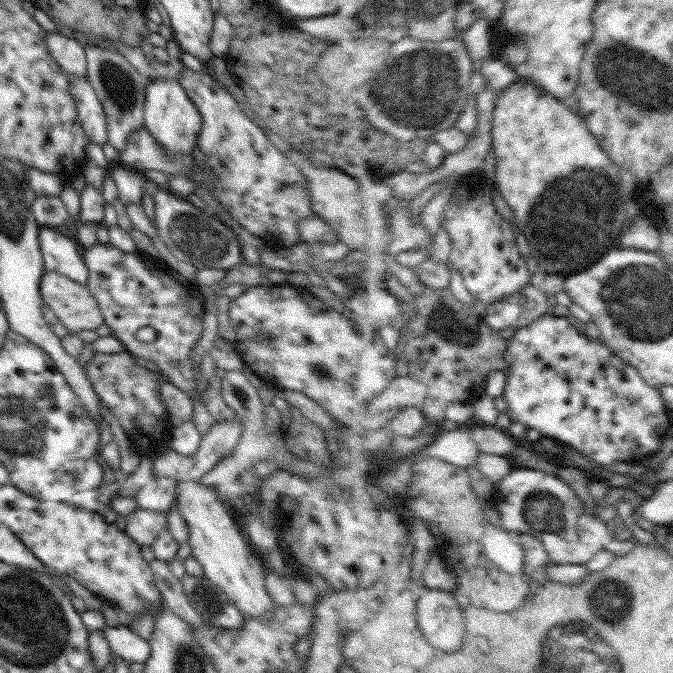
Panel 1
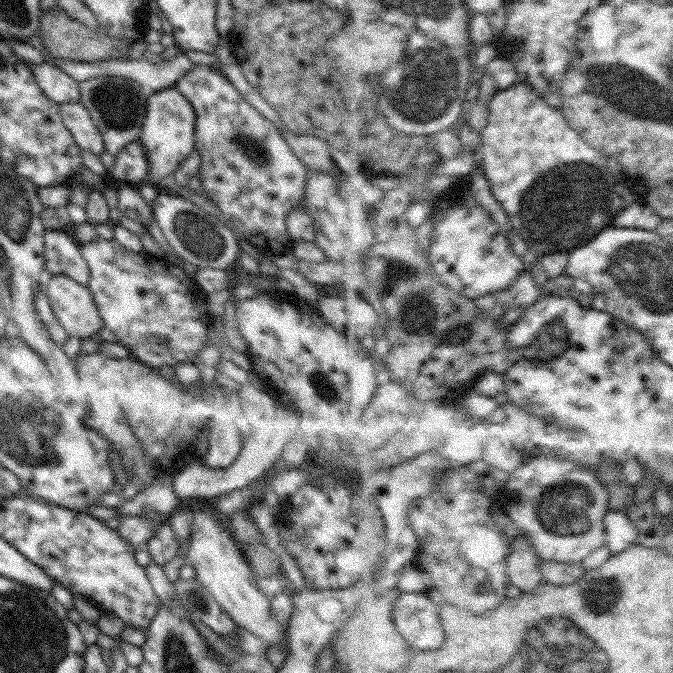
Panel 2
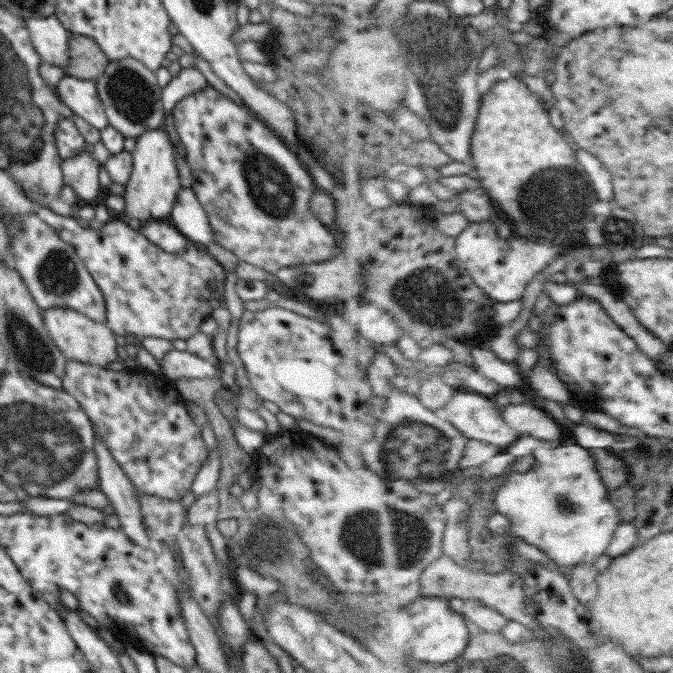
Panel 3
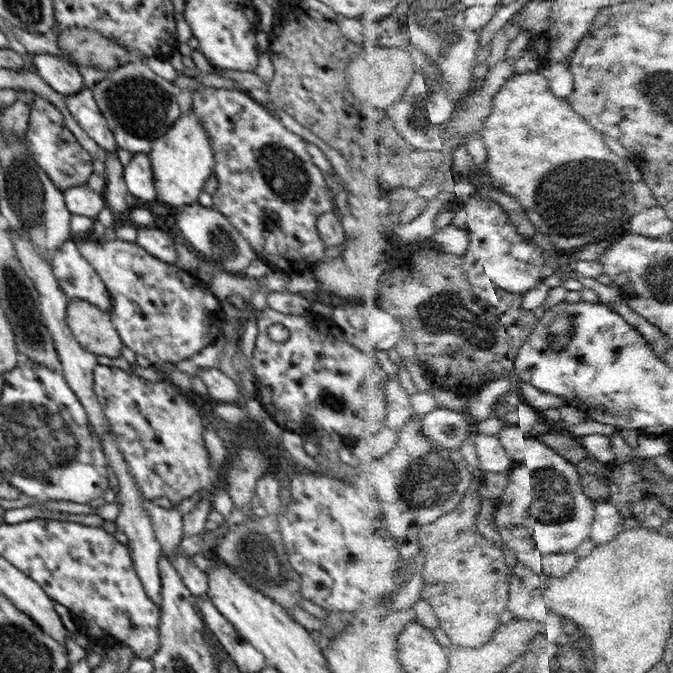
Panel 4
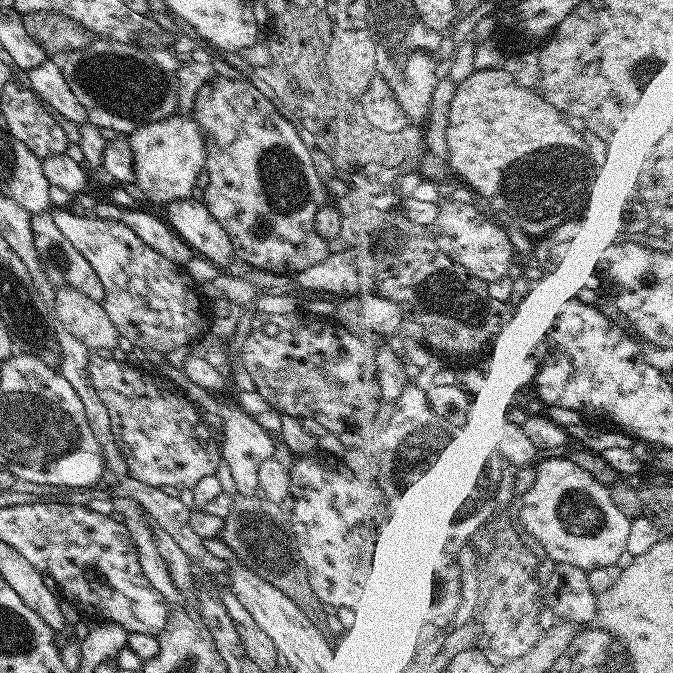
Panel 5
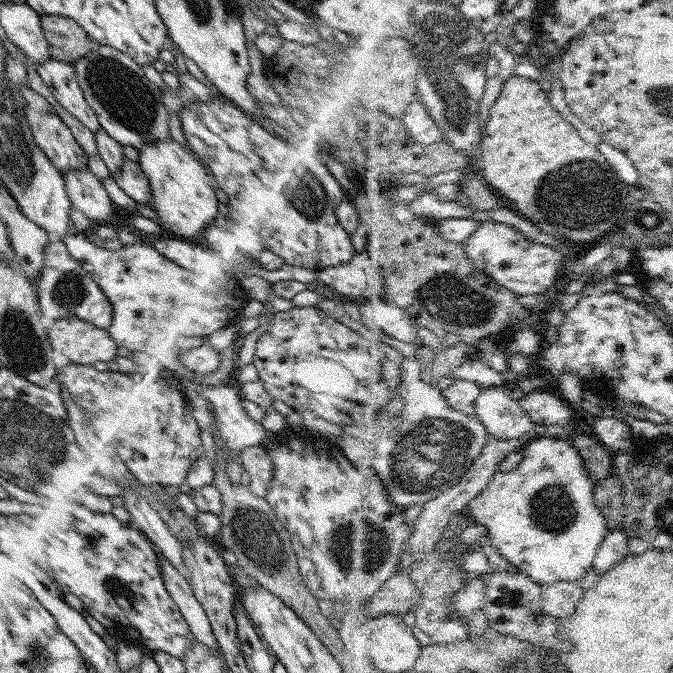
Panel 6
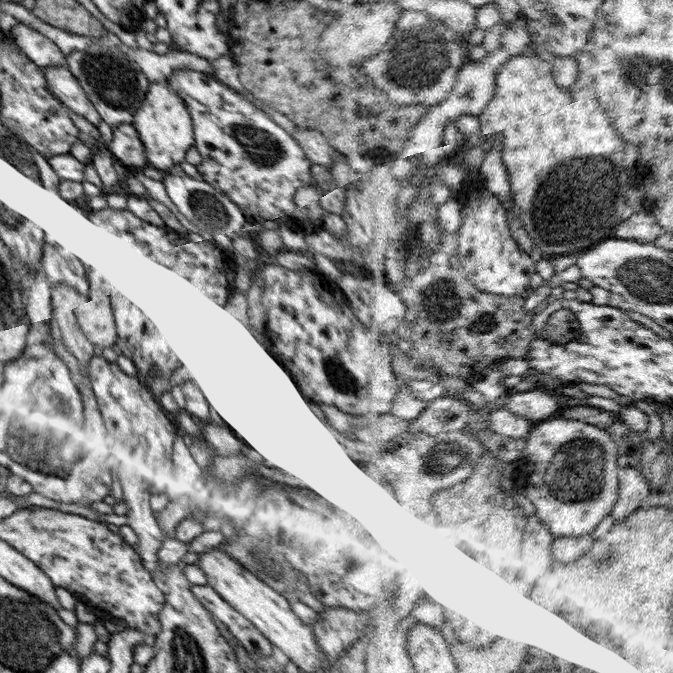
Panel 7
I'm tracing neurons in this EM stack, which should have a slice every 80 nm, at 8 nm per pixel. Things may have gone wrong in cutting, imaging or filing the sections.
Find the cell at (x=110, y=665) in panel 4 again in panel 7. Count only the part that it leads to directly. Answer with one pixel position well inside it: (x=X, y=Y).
(x=95, y=670)

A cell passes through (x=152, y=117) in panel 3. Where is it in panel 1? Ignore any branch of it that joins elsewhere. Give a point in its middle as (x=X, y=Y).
(x=120, y=87)

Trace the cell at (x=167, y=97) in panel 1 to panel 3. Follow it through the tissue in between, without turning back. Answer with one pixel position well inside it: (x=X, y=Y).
(x=152, y=189)

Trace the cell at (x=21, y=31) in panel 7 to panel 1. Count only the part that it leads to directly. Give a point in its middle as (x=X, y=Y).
(x=70, y=55)

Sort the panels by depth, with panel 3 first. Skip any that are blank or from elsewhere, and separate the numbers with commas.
3, 6, 5, 4, 7, 2, 1

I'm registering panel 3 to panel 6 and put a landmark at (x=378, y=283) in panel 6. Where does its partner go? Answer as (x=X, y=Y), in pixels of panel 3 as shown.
(x=356, y=279)

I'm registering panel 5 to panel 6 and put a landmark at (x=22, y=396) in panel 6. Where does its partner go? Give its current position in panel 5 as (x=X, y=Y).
(x=41, y=389)

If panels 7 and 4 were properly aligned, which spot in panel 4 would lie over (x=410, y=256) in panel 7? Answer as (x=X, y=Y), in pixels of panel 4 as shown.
(x=404, y=277)

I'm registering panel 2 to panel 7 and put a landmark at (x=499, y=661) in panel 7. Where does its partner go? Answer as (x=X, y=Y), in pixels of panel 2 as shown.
(x=494, y=641)

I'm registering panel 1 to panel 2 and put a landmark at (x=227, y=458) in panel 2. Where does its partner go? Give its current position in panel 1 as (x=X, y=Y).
(x=195, y=443)

